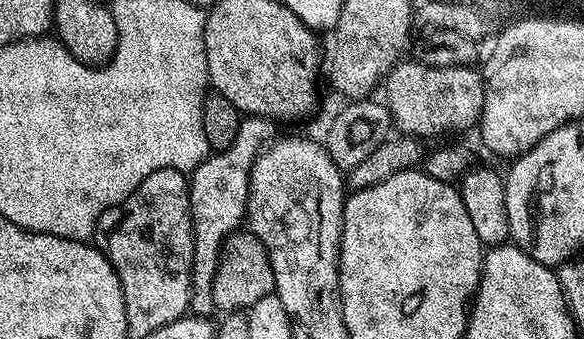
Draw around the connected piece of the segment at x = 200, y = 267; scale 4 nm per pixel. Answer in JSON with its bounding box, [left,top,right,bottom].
[189,117,276,316]

